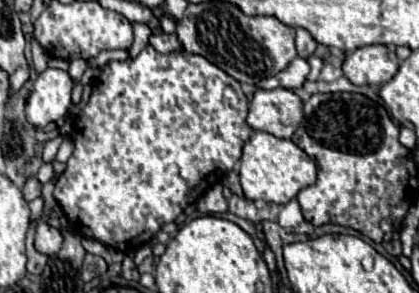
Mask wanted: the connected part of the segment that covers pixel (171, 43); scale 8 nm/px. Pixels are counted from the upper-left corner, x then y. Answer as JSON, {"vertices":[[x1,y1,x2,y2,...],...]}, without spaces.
{"vertices":[[161,32,161,34,151,34,151,36,149,36,149,44,151,44,157,52,163,52,163,54,167,54,169,50,181,48,181,42,177,42,177,36,175,36,175,34,165,34,165,32]]}

